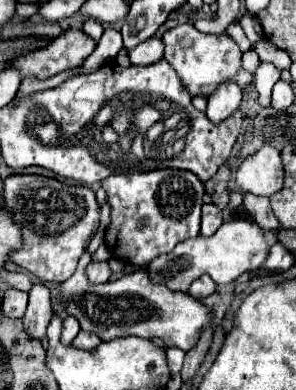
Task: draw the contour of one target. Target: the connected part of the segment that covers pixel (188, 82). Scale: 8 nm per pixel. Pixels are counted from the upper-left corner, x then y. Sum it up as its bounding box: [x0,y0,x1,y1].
[163,23,253,97]

